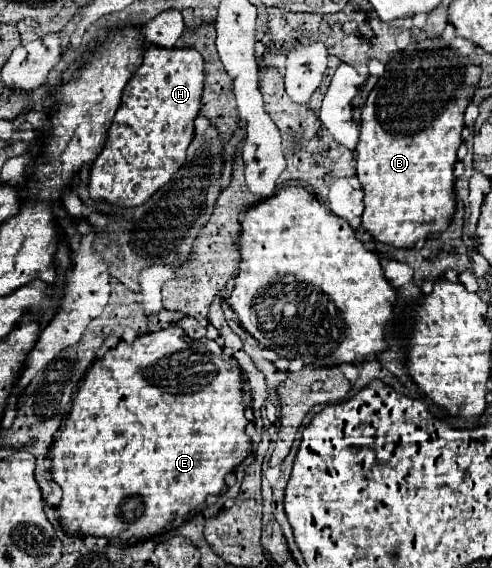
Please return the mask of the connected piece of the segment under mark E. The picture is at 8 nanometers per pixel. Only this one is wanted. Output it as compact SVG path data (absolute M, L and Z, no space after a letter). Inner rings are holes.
M170 325L168 329L160 329L156 333L146 333L146 335L138 335L134 339L134 343L126 343L120 341L114 349L108 349L106 355L94 363L90 367L90 371L86 373L86 377L82 379L78 391L74 393L74 401L72 401L72 411L68 413L68 417L64 419L62 431L60 431L60 439L54 441L54 453L52 453L52 479L62 487L64 495L62 501L58 505L58 517L64 525L64 529L70 535L96 535L96 537L122 537L124 541L140 541L140 539L148 539L158 535L168 521L178 519L178 517L186 517L190 511L194 511L196 507L204 505L206 499L210 495L218 495L224 489L224 477L234 471L234 467L238 467L248 453L252 451L250 439L244 433L248 419L244 415L244 381L242 381L242 373L238 363L224 355L222 347L208 339L190 339L184 329L180 325Z

